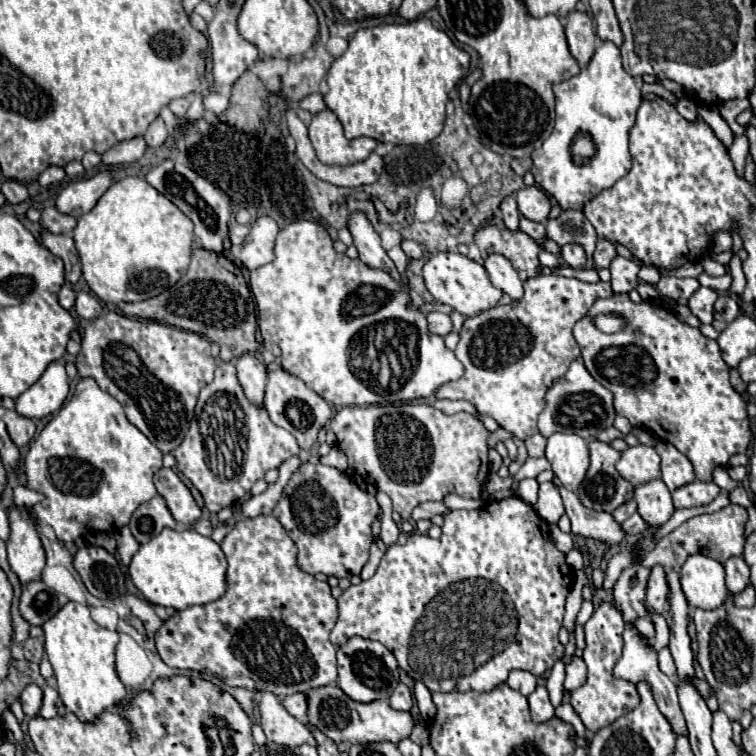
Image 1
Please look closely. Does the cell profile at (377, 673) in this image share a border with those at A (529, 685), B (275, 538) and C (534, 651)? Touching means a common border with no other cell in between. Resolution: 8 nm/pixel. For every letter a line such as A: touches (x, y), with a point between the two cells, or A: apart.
A: apart
B: touches (336, 666)
C: touches (379, 642)

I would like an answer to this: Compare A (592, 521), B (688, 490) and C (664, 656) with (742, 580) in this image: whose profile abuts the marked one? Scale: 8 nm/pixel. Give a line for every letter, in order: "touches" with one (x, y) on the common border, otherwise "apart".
A: apart
B: apart
C: apart

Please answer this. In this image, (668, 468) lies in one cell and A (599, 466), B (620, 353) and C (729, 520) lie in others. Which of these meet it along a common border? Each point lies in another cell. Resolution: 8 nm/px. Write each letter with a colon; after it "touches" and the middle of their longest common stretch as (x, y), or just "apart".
A: apart
B: touches (682, 453)
C: apart

